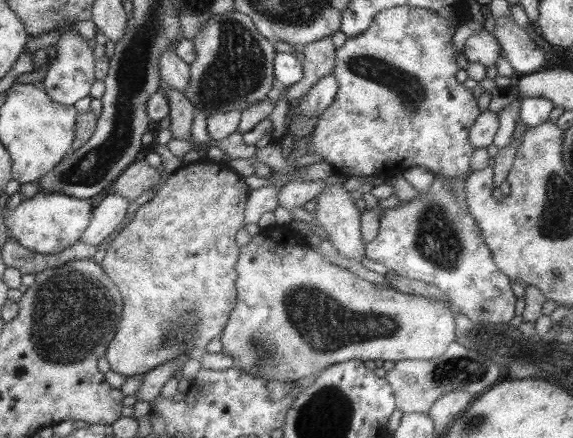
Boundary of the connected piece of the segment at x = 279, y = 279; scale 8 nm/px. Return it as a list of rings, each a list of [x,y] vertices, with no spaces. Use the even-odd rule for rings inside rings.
[[[274,224],[270,228],[260,229],[259,233],[251,237],[246,246],[239,247],[234,270],[236,271],[236,280],[234,280],[236,304],[230,311],[230,316],[218,339],[220,339],[221,353],[233,359],[234,368],[250,373],[255,378],[265,378],[265,380],[274,380],[275,382],[296,382],[300,378],[318,374],[328,366],[350,360],[364,362],[380,359],[383,362],[393,363],[400,360],[431,360],[435,356],[442,355],[448,344],[455,340],[455,309],[450,303],[444,304],[438,298],[428,298],[418,294],[404,294],[404,292],[396,291],[390,286],[378,286],[378,284],[366,282],[366,280],[358,278],[356,274],[352,274],[350,270],[334,266],[332,262],[322,258],[322,254],[309,245],[307,238],[299,235],[296,230],[289,228],[289,225]]]

